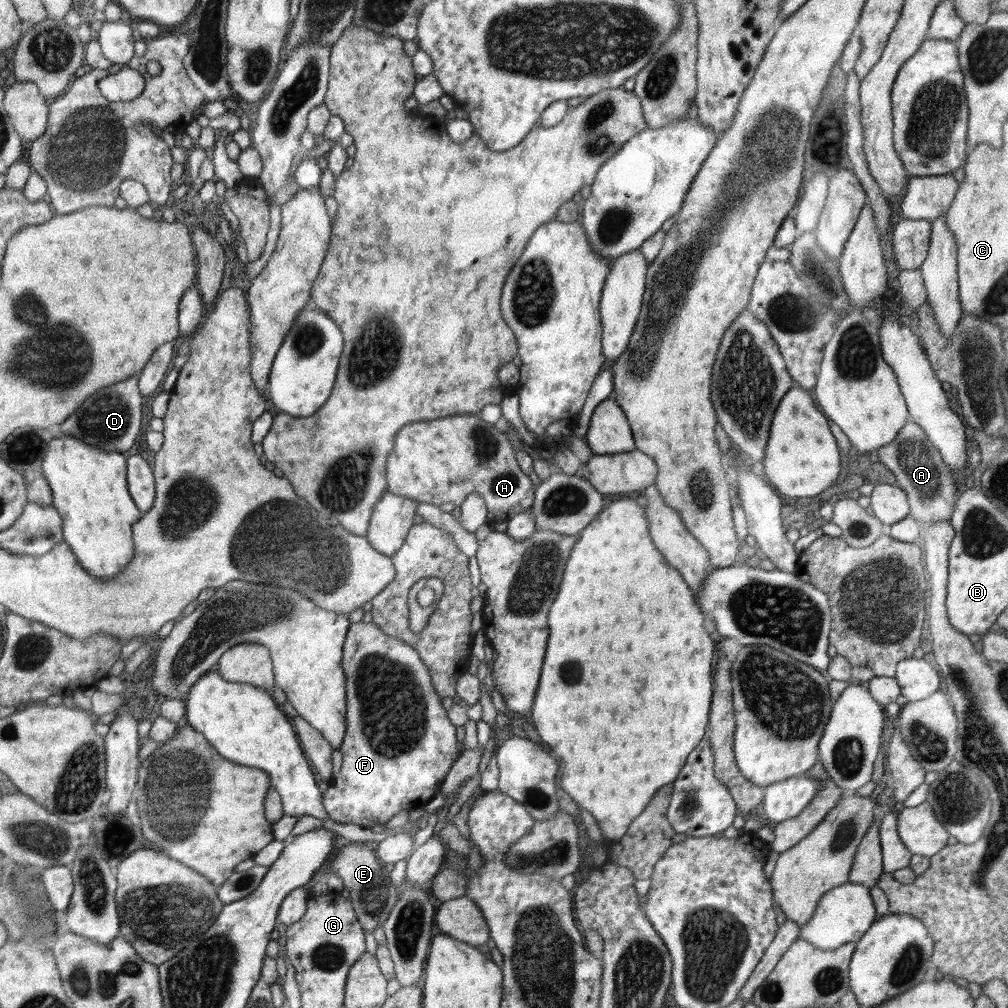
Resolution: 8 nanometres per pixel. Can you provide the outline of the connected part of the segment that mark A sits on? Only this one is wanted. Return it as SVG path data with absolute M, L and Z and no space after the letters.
M909 421L892 442L876 449L876 454L879 461L894 474L896 485L907 494L910 502L909 514L917 521L920 520L924 527L930 526L935 520L951 522L959 492L956 481L940 451L918 424Z

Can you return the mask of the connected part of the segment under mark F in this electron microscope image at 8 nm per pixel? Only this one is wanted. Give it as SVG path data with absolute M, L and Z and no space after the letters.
M363 621L350 623L349 629L346 633L345 643L343 644L343 657L341 660L341 667L345 674L345 697L347 709L345 712L346 717L346 732L339 748L342 753L343 761L342 768L336 776L333 776L328 782L329 786L326 791L321 794L322 806L326 810L329 818L334 822L340 824L359 824L359 826L372 829L379 824L386 824L398 812L406 810L410 812L412 809L423 807L440 792L443 778L446 777L450 768L454 765L454 761L461 753L458 750L458 738L456 737L456 726L454 726L448 718L447 711L443 707L441 698L435 691L434 685L431 681L431 676L422 662L420 655L416 652L415 648L408 646L405 642L392 638L384 634L377 624L364 623Z

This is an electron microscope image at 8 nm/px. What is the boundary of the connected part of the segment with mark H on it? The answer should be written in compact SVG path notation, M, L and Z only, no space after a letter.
M455 414L432 421L408 424L396 433L392 454L386 461L387 490L398 496L413 498L420 503L442 505L451 502L462 506L469 494L481 494L487 504L487 522L508 522L520 512L530 509L535 499L536 482L533 476L522 472L515 457L515 450L506 434L487 424L480 416Z

